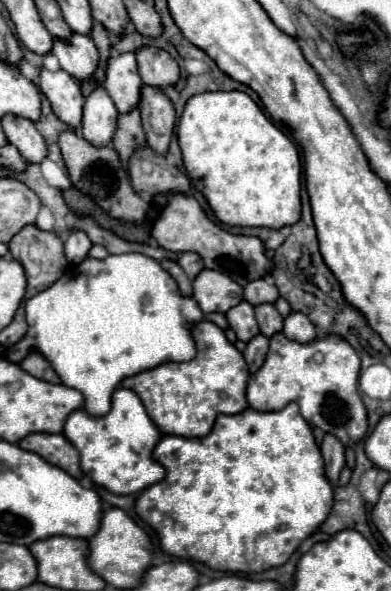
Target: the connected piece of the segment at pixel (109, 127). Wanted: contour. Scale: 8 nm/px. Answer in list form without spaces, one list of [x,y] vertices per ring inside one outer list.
[[[97,86],[83,104],[83,120],[81,134],[95,146],[105,146],[113,140],[115,124],[117,124],[117,108],[113,100],[107,96],[103,86]]]

